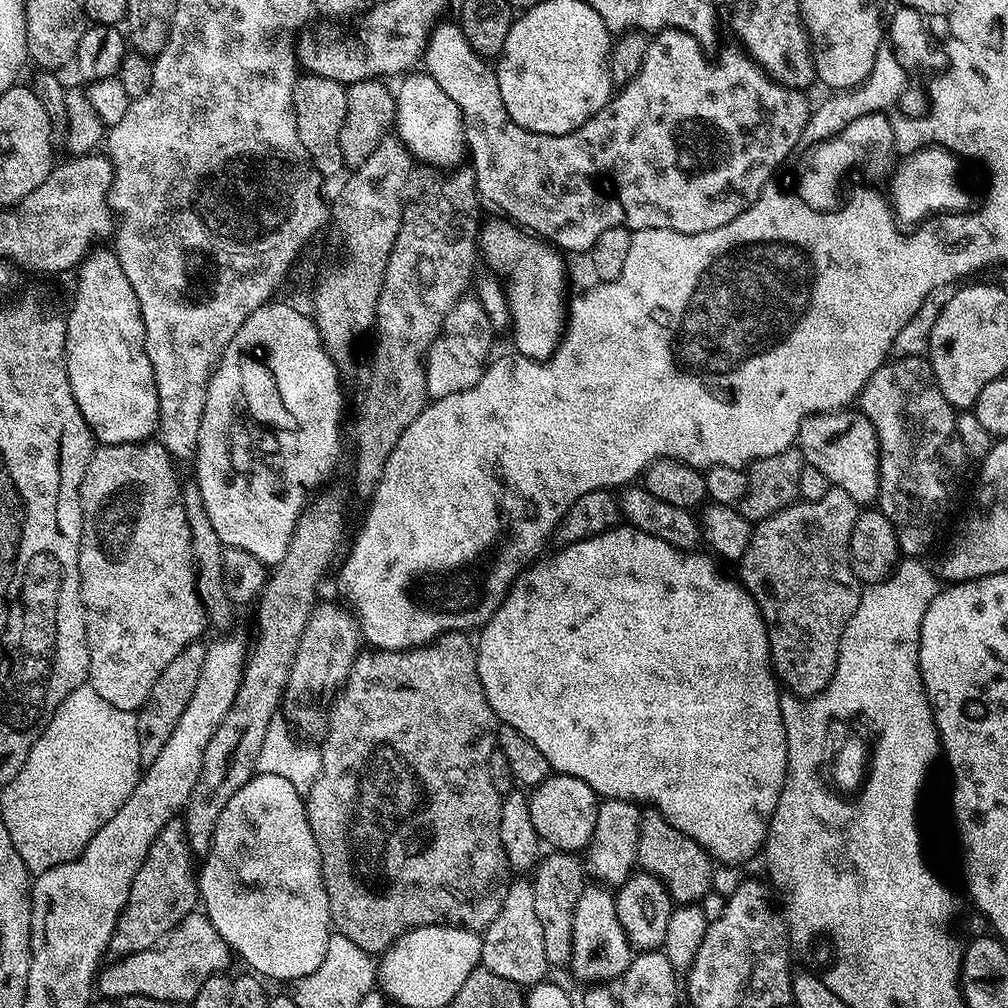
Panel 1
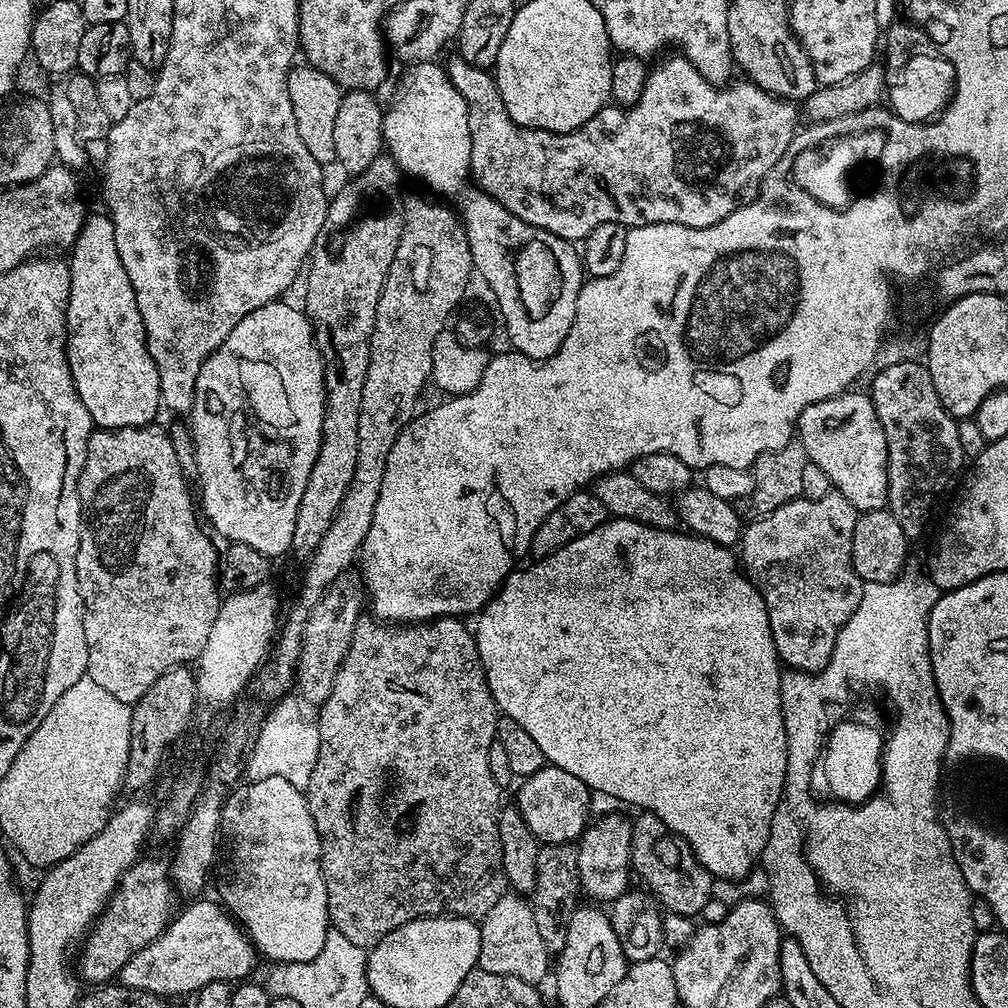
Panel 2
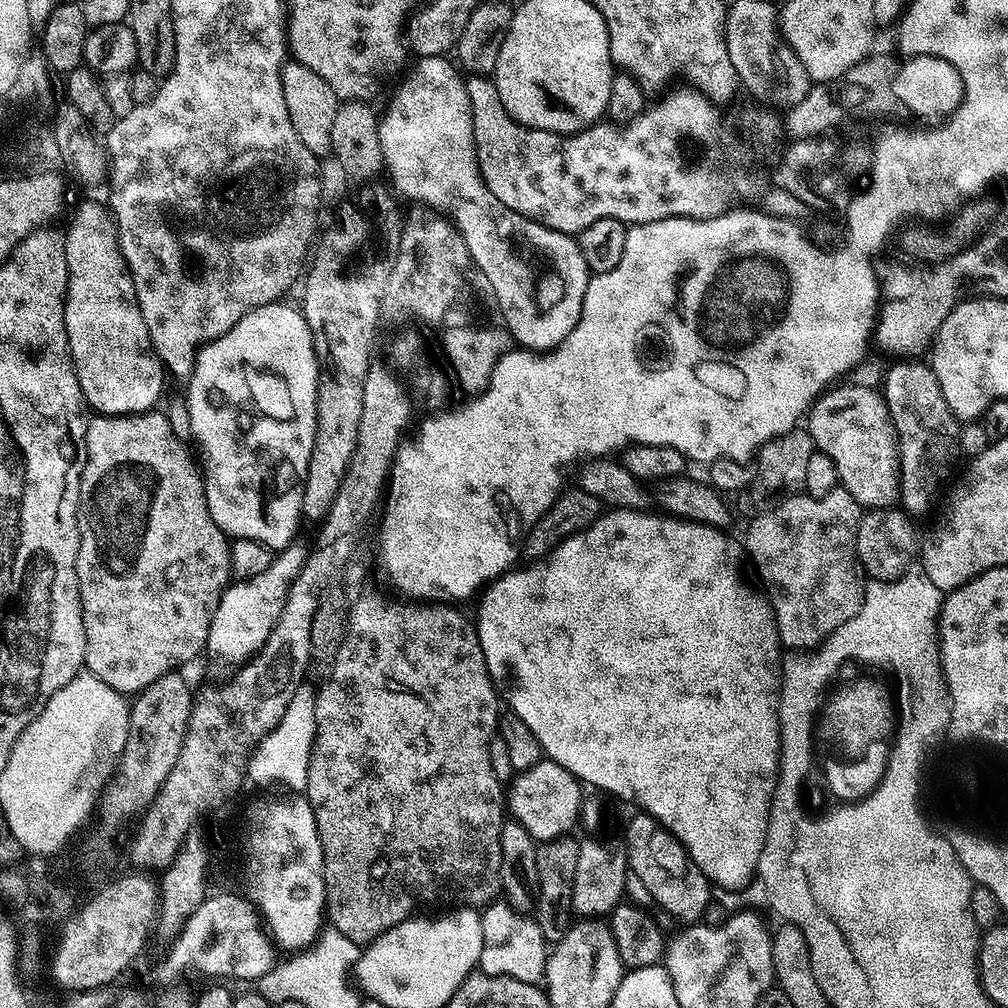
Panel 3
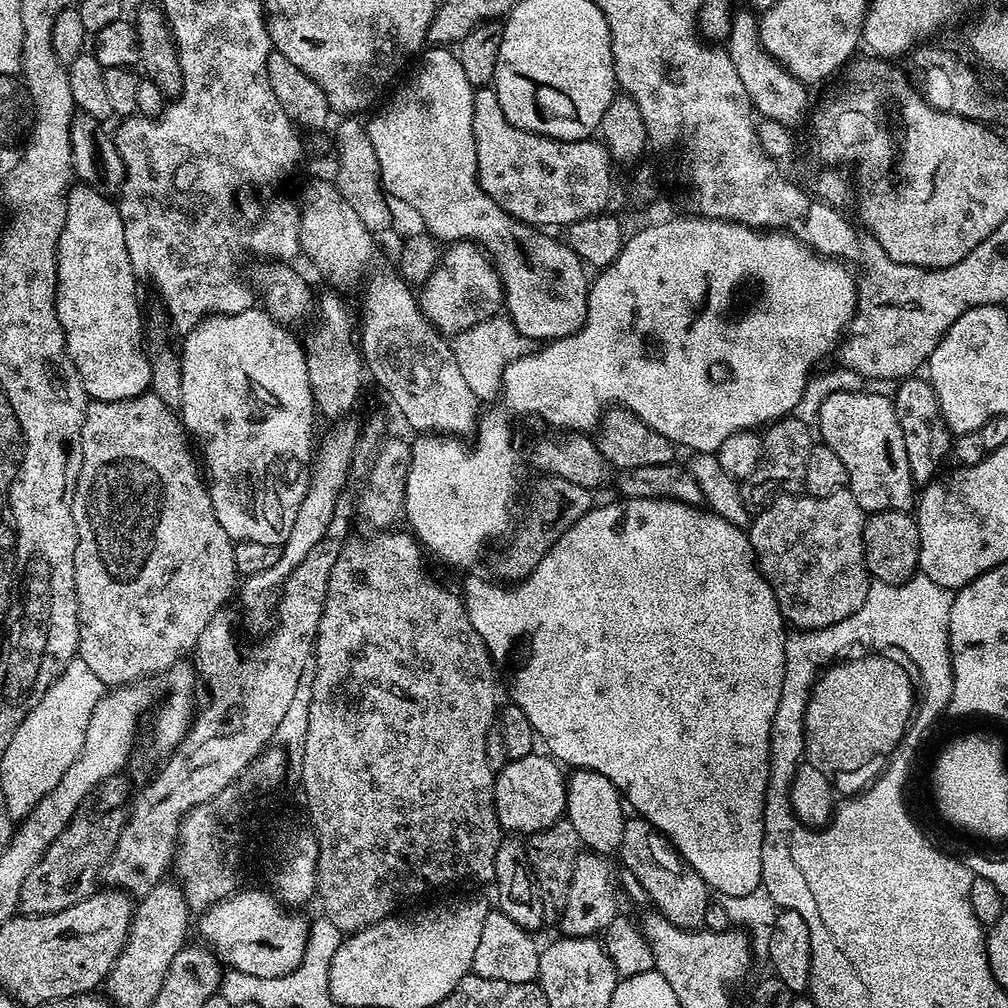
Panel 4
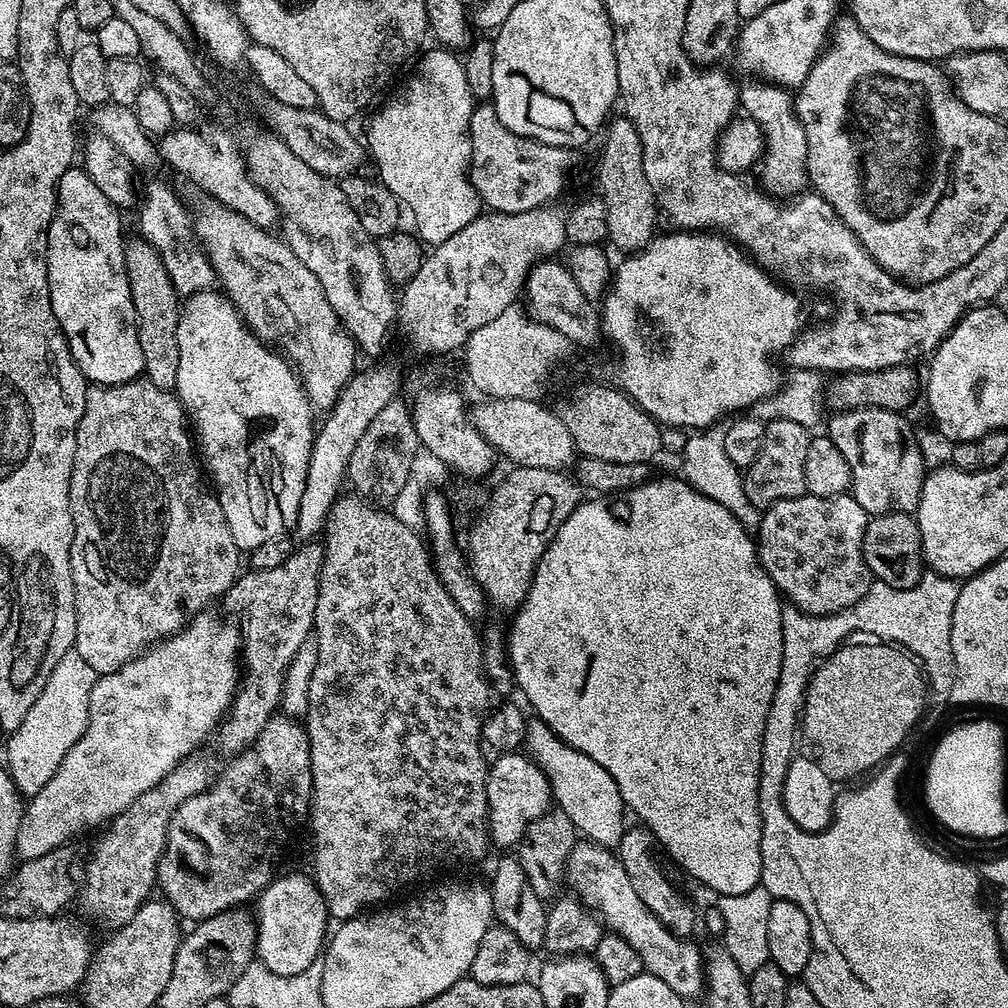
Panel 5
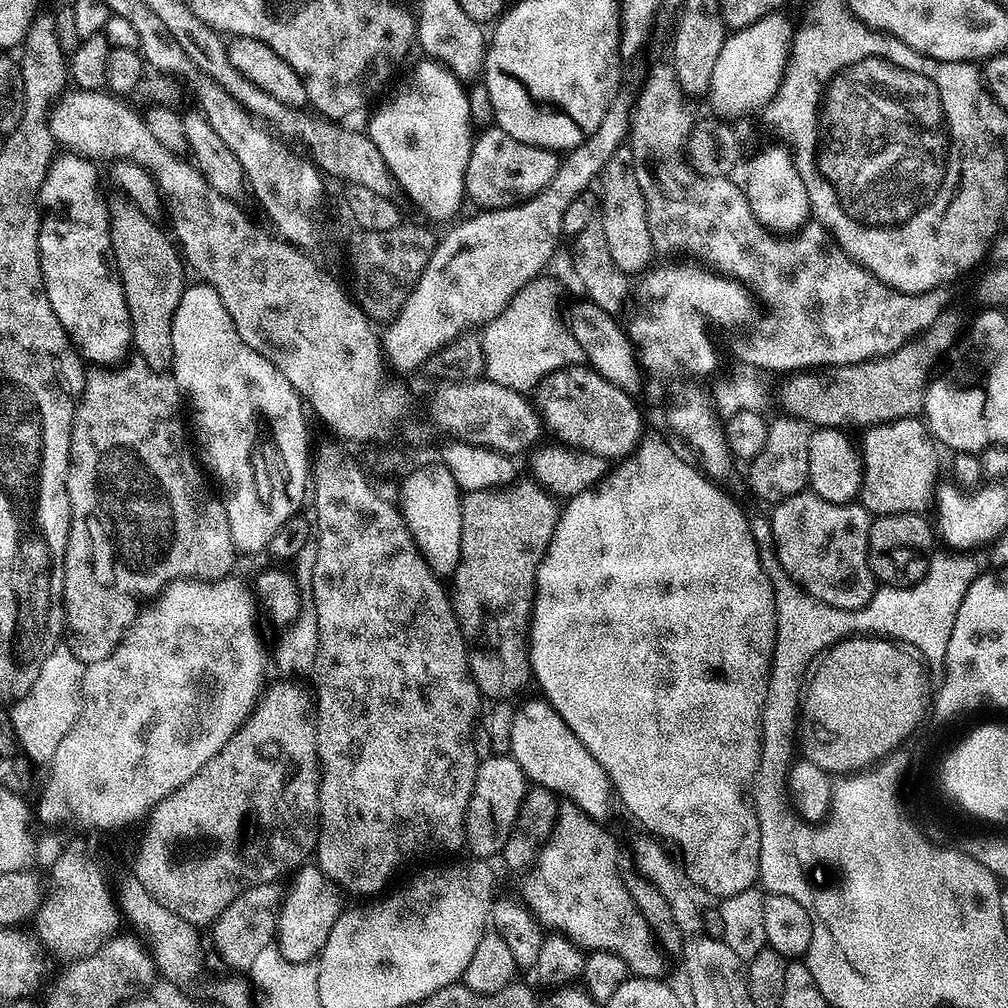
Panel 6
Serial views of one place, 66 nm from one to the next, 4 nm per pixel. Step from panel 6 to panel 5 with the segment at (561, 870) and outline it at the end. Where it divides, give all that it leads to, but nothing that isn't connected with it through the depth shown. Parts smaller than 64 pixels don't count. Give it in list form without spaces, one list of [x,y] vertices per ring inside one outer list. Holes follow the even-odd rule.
[[[581,839],[574,846],[568,859],[566,884],[587,908],[596,913],[601,925],[611,935],[626,938],[630,946],[634,946],[634,954],[642,958],[644,972],[650,976],[662,978],[674,994],[691,998],[699,997],[705,991],[704,966],[705,957],[691,943],[691,939],[676,936],[650,914],[650,909],[638,898],[630,877],[622,866],[619,855],[613,849],[593,844],[588,839]]]

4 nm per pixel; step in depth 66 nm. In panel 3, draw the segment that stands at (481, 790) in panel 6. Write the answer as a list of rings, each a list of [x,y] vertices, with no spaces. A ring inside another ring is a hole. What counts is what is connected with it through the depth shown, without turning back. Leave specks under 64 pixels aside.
[[[541,758],[524,772],[516,772],[506,788],[506,808],[537,842],[567,836],[581,819],[582,785],[558,762]]]

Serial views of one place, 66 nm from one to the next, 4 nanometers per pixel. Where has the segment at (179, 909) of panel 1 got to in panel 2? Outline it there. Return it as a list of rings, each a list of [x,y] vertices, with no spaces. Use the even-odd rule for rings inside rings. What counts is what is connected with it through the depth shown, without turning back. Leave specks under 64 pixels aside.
[[[141,858],[128,869],[120,884],[112,893],[104,911],[96,918],[92,929],[83,941],[84,948],[78,964],[79,977],[92,984],[106,984],[113,981],[119,972],[138,952],[147,948],[168,926],[172,913],[174,885],[167,859],[147,860]]]

